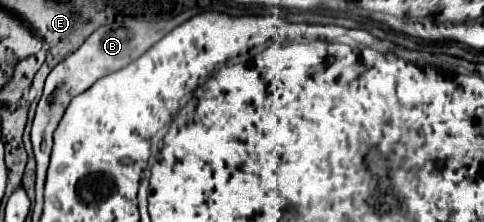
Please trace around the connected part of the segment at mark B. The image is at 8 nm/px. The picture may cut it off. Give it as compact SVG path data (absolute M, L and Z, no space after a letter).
M174 17L168 21L156 21L156 23L146 23L146 21L126 21L120 25L102 25L98 27L74 53L70 53L64 61L60 61L48 75L42 99L36 107L36 115L32 121L32 131L30 131L30 141L36 157L36 203L42 197L42 187L46 179L46 169L48 169L48 159L52 151L52 133L56 131L66 107L70 105L74 95L84 93L88 87L92 87L100 77L114 73L134 59L138 59L144 51L148 51L156 41L160 41L168 31L172 31L176 25L182 23L182 17Z

